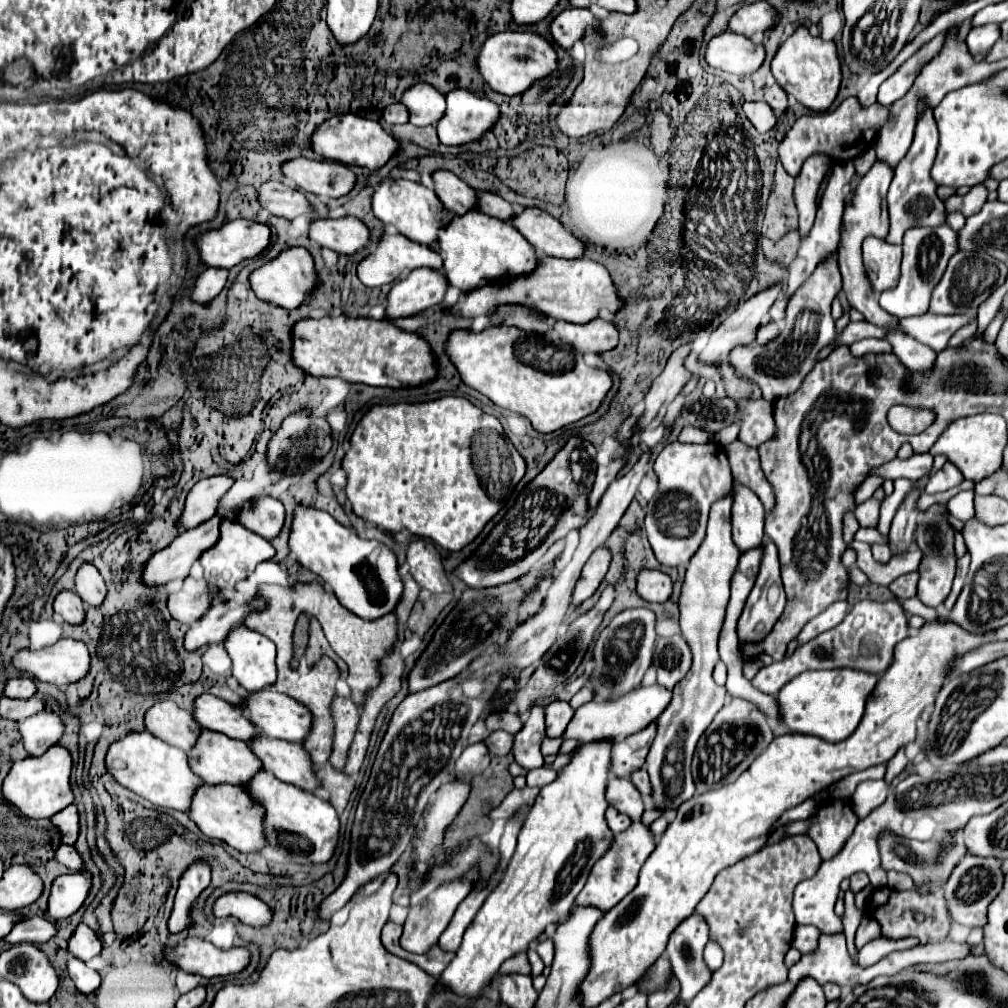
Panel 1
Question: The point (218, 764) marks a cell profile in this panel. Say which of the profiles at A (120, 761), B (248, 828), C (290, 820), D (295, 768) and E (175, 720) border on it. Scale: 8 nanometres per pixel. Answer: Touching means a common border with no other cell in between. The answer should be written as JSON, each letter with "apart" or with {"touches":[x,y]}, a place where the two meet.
{"A":{"touches":[191,768]},"B":{"touches":[222,783]},"C":{"touches":[252,775]},"D":{"touches":[254,754]},"E":{"touches":[194,741]}}

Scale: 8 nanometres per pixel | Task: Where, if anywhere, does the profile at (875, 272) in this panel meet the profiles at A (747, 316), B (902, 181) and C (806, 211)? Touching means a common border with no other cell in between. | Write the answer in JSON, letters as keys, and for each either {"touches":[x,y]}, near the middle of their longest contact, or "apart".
{"A":"apart","B":{"touches":[892,243]},"C":"apart"}

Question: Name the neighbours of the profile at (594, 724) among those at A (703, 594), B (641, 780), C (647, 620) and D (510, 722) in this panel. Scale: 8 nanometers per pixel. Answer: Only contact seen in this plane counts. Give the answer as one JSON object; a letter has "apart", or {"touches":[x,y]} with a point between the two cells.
{"A":{"touches":[666,705]},"B":"apart","C":{"touches":[619,696]},"D":"apart"}

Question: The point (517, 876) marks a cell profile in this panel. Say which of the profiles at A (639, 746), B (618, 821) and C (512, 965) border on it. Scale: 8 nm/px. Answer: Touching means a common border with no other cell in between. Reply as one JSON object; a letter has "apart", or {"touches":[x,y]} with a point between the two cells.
{"A":{"touches":[611,759]},"B":{"touches":[607,822]},"C":{"touches":[508,959]}}

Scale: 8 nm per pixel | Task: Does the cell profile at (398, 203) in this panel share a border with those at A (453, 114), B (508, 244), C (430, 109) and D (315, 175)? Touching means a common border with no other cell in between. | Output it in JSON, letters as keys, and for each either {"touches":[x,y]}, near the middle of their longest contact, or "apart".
{"A":"apart","B":{"touches":[442,228]},"C":"apart","D":"apart"}

